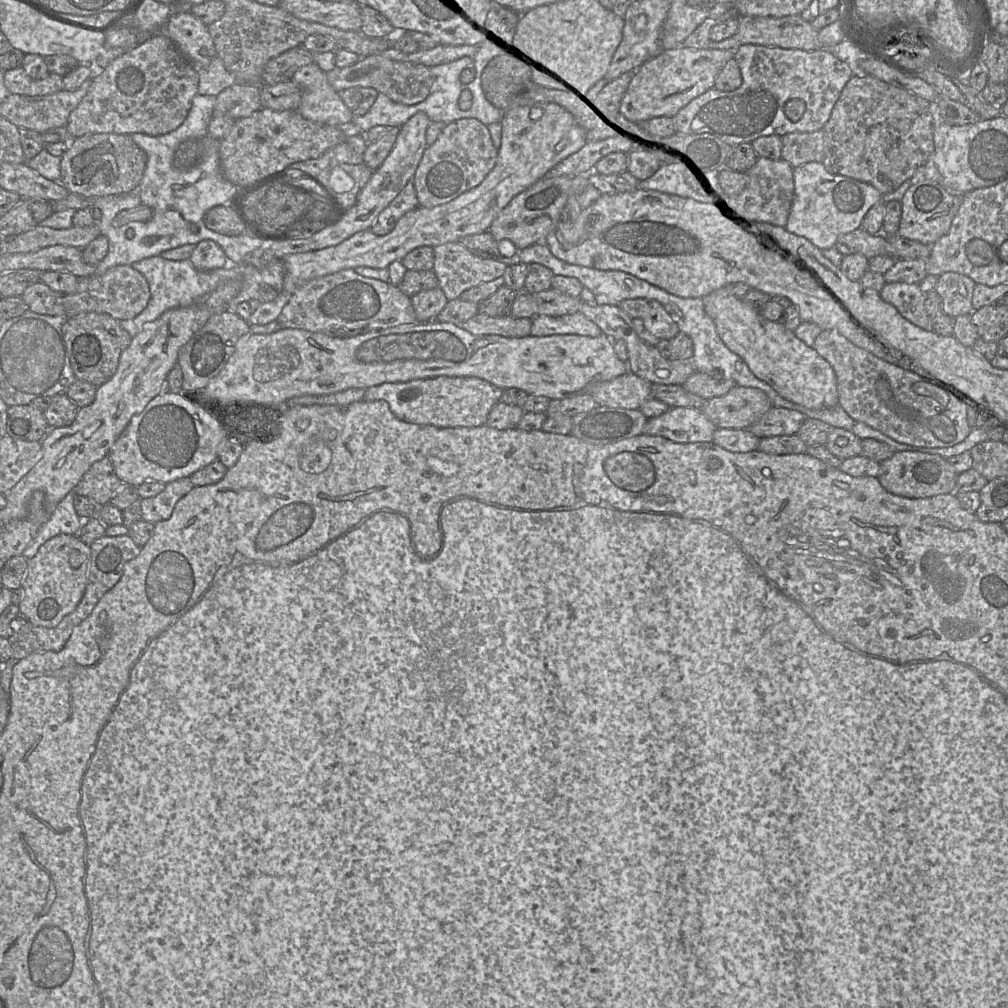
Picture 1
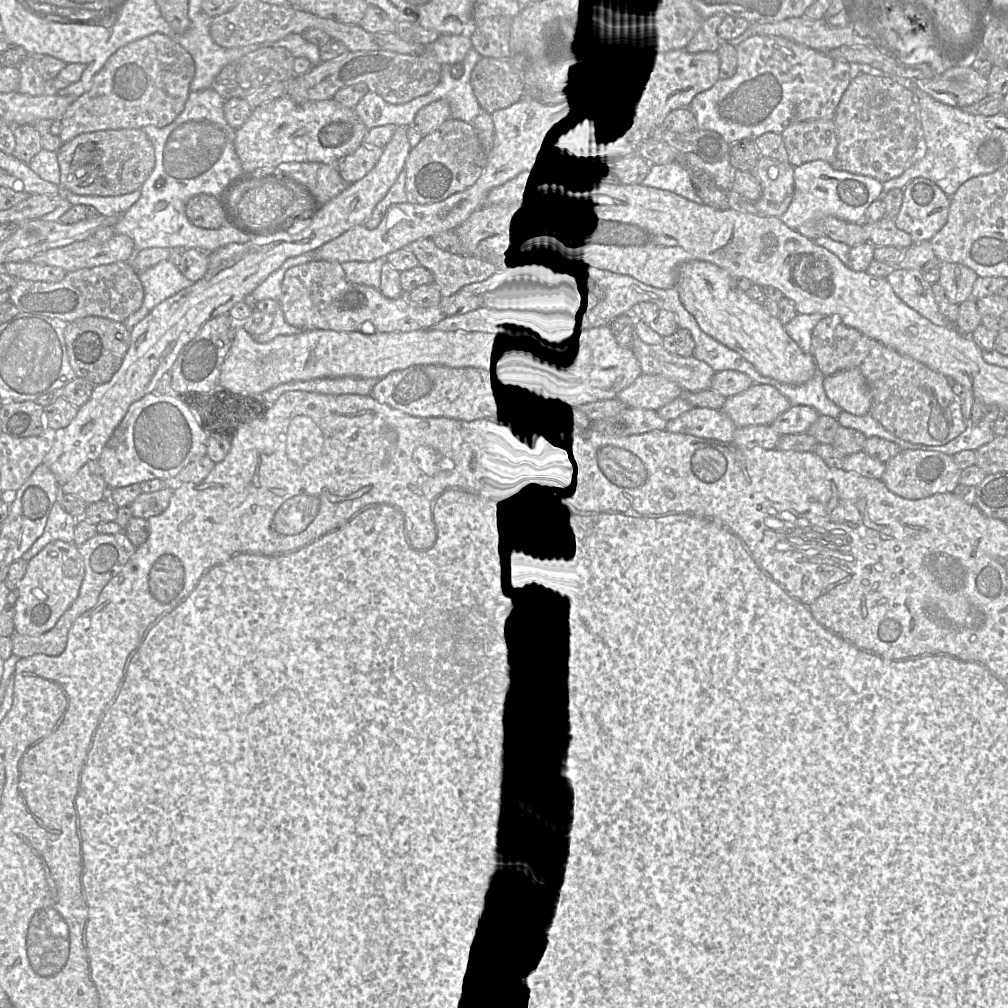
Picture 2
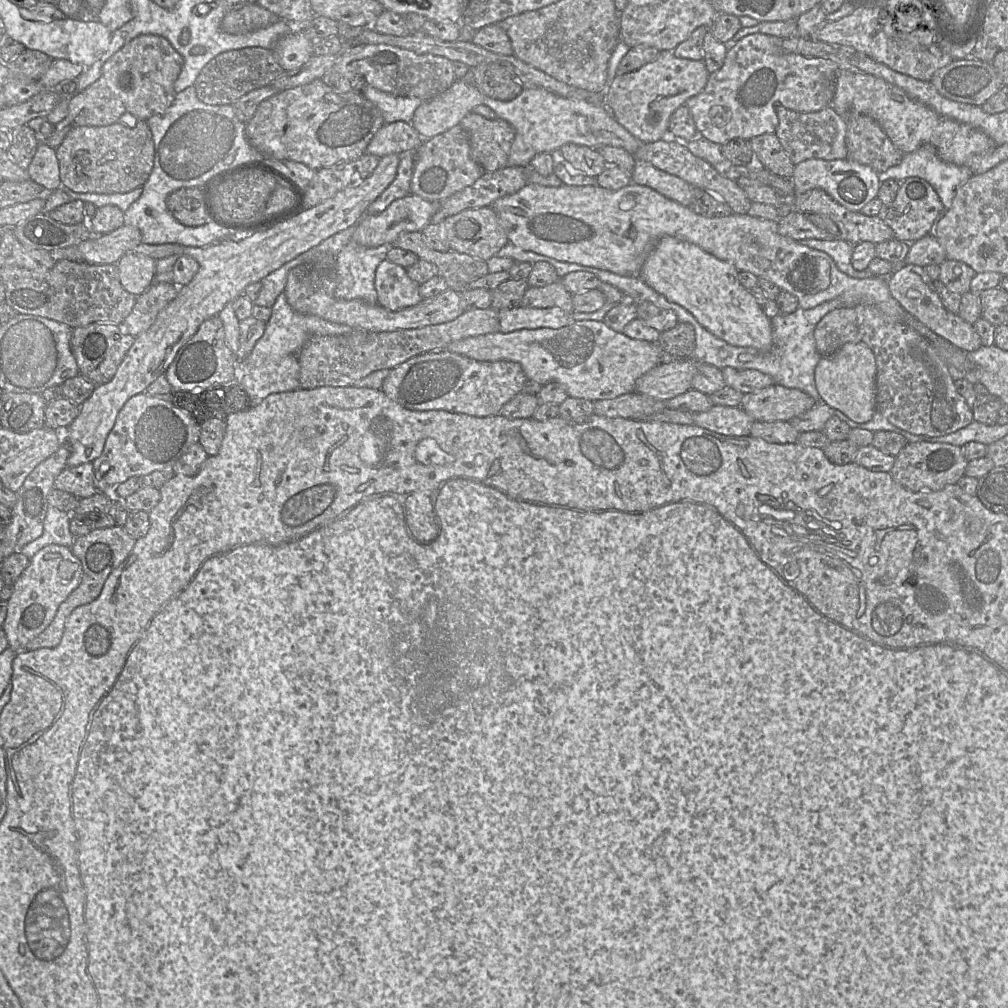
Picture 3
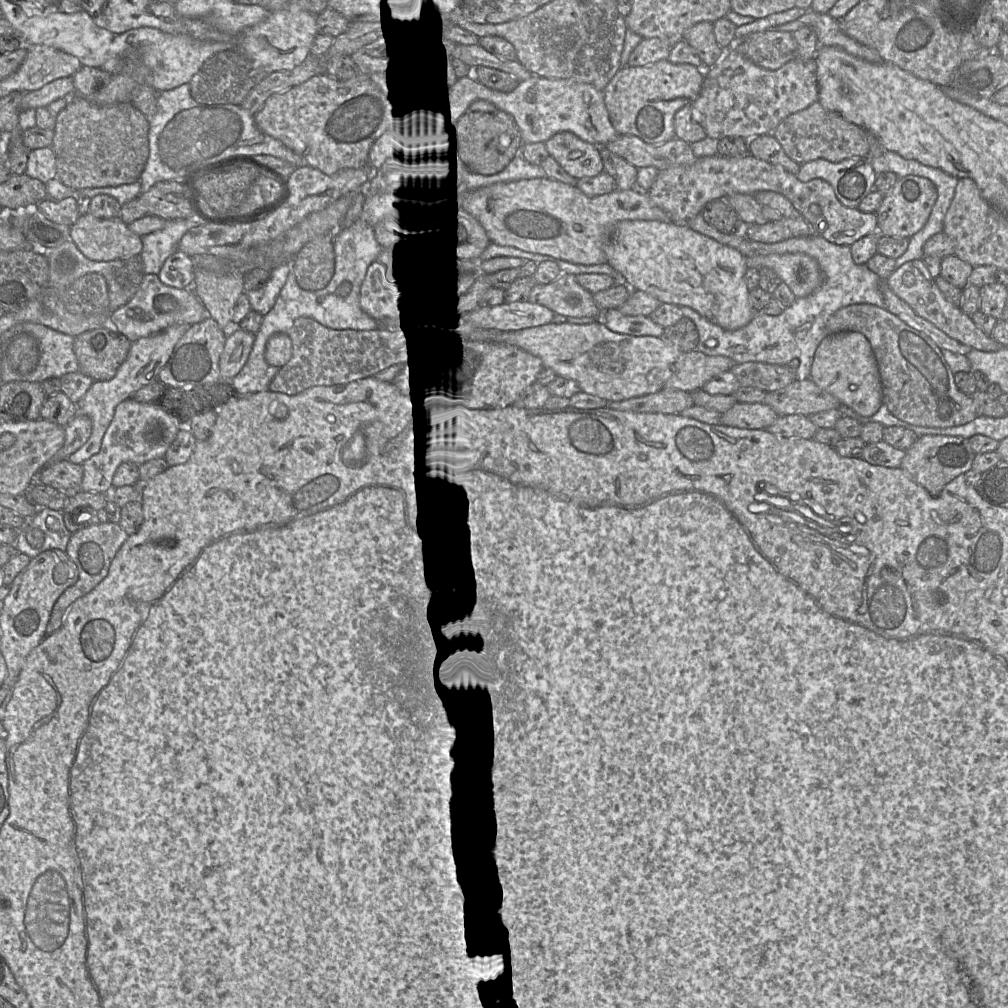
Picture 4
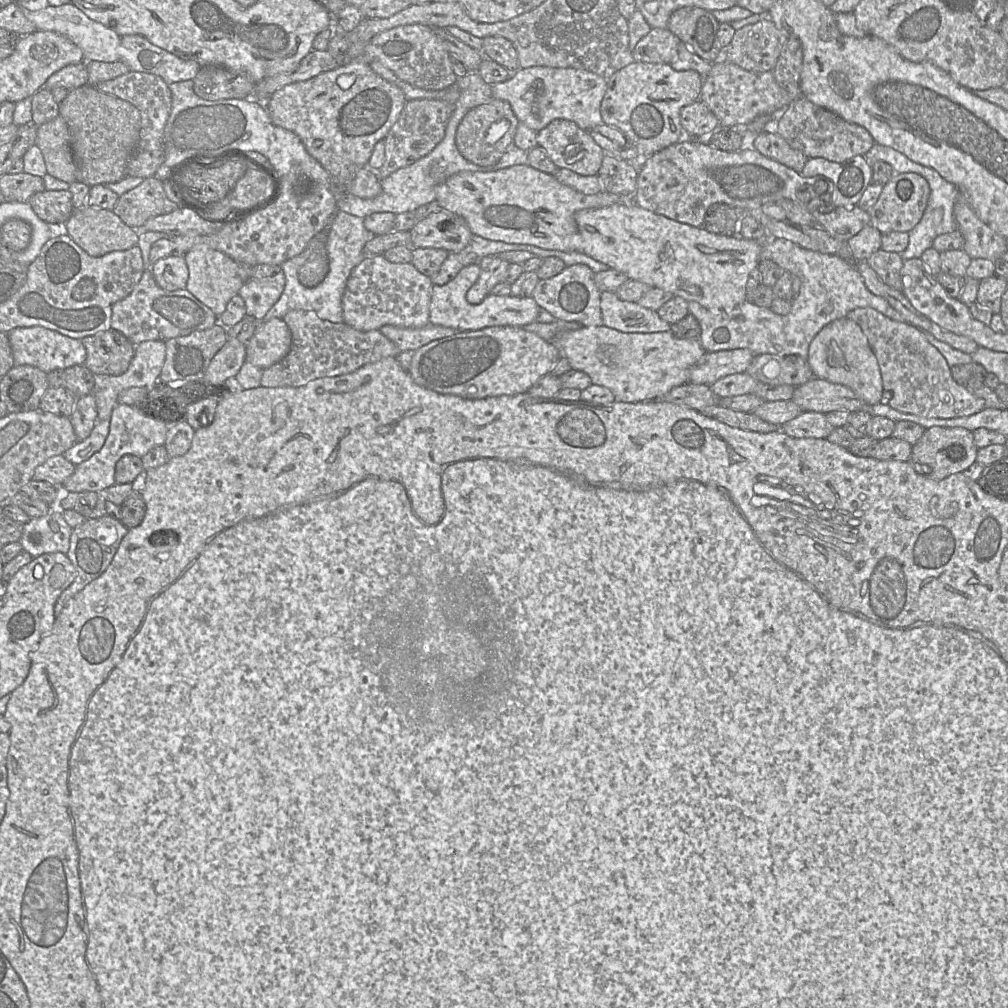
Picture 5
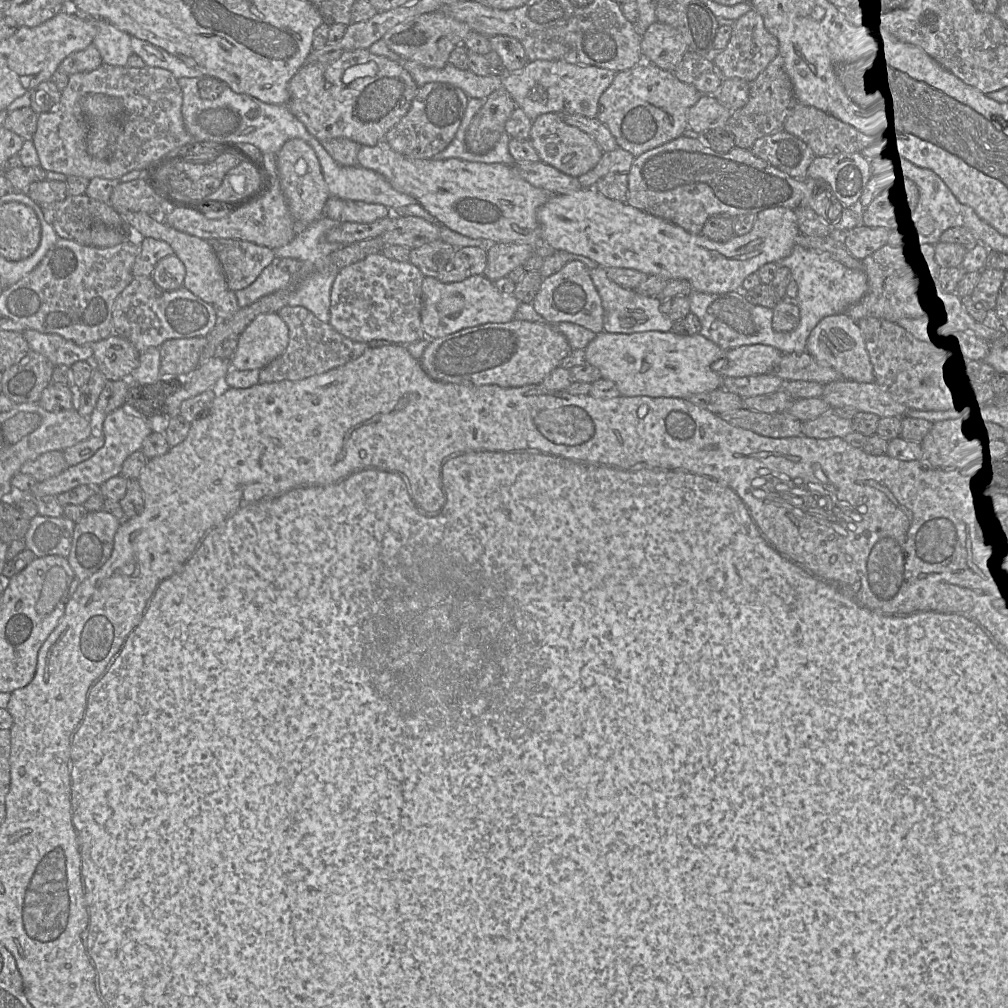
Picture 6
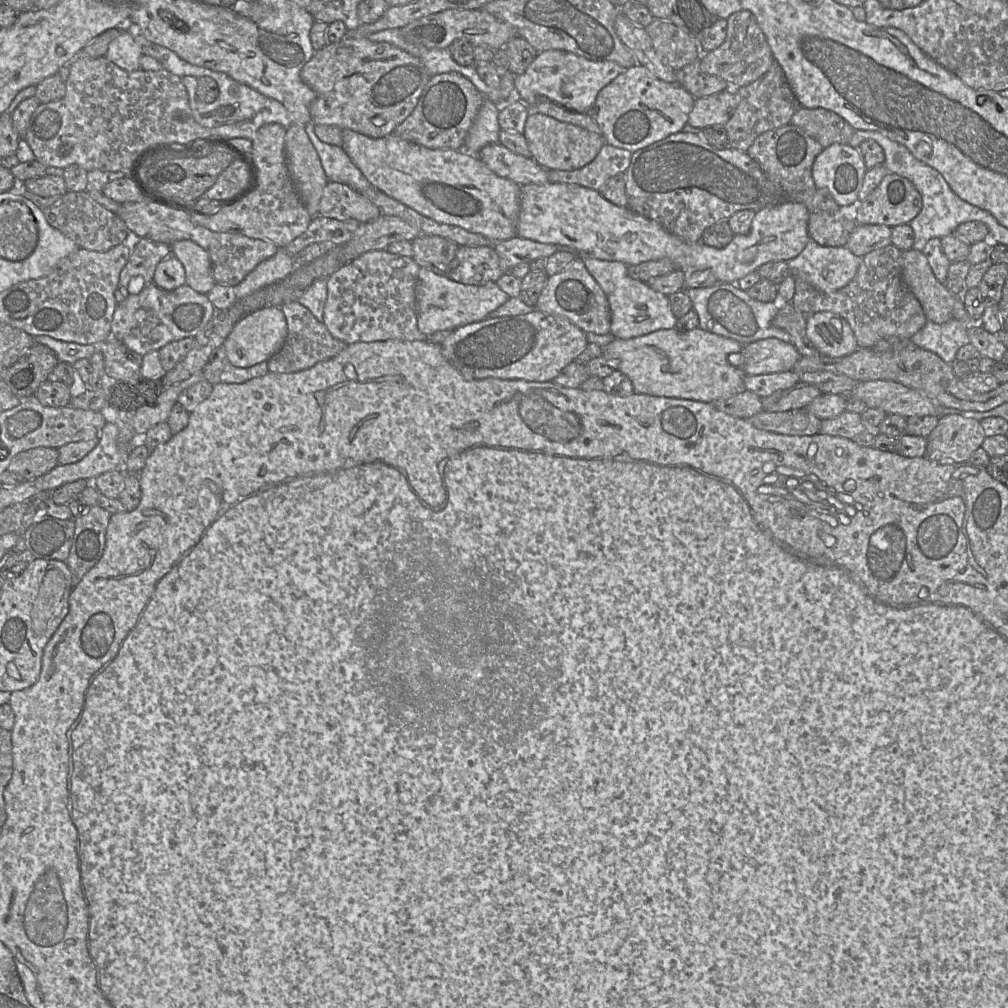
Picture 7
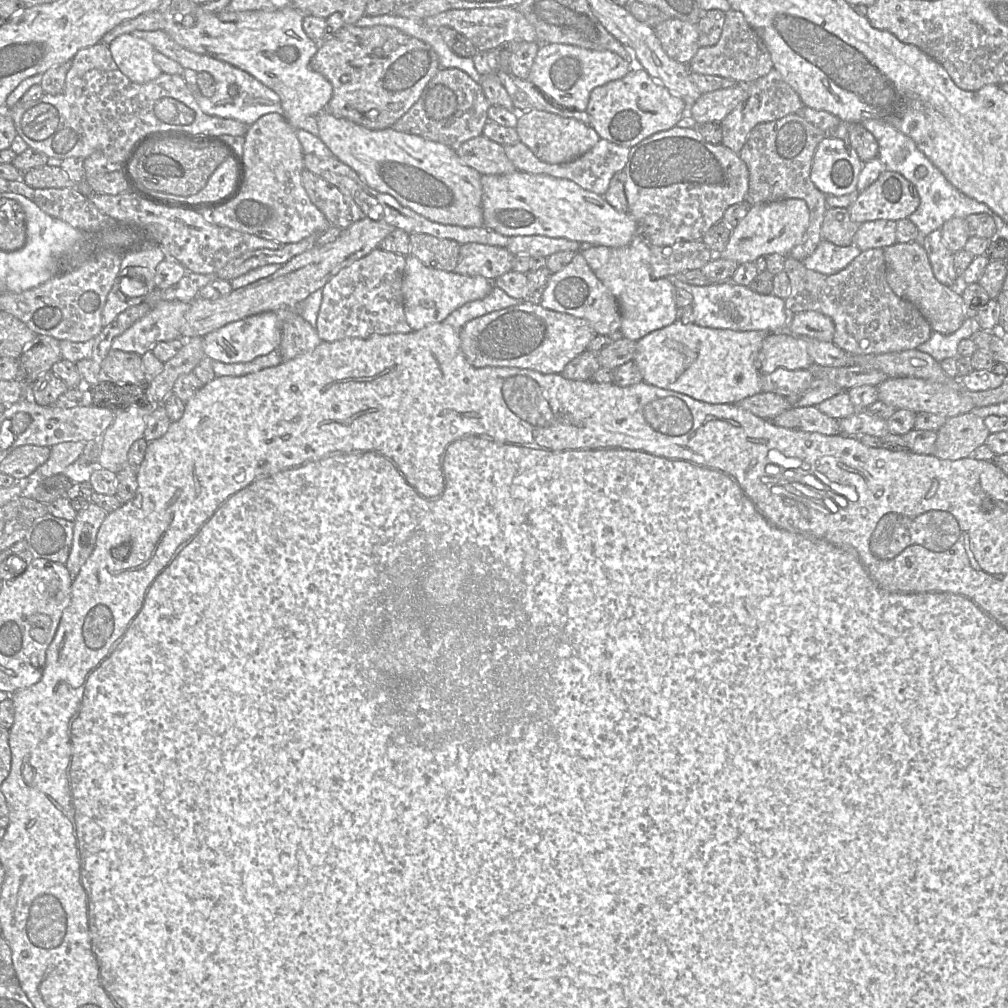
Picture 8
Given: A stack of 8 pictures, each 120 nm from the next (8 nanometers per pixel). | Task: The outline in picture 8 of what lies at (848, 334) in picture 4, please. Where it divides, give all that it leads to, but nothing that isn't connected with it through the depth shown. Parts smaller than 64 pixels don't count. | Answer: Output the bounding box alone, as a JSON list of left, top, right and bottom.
[787,311,835,342]

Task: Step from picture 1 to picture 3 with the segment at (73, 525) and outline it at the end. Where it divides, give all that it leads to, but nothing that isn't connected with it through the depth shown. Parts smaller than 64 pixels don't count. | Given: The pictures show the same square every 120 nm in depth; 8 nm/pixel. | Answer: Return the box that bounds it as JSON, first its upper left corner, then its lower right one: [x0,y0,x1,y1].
[21,505,75,559]

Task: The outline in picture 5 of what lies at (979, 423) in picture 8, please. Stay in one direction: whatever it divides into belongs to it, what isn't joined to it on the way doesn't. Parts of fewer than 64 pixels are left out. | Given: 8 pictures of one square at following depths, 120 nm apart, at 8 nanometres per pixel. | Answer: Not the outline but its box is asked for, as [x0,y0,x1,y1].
[910,426,977,480]

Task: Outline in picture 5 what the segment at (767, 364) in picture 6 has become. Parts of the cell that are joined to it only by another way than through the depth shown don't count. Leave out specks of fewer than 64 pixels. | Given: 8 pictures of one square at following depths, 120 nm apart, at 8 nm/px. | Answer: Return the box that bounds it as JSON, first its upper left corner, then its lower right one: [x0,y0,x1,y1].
[687,348,753,385]

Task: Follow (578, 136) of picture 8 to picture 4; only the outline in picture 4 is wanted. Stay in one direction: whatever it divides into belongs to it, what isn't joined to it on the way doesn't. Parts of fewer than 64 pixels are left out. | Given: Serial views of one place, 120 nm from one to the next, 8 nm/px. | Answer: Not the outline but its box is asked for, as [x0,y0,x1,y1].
[545,131,603,179]

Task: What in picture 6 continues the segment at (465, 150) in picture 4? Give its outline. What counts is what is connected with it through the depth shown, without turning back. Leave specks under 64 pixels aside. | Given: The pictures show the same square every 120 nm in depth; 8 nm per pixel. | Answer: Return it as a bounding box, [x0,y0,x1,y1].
[466,87,517,154]

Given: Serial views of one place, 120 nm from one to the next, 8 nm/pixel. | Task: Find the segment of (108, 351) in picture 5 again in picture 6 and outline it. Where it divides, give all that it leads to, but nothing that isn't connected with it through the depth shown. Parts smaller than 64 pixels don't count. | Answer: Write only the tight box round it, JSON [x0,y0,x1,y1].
[90,334,140,380]

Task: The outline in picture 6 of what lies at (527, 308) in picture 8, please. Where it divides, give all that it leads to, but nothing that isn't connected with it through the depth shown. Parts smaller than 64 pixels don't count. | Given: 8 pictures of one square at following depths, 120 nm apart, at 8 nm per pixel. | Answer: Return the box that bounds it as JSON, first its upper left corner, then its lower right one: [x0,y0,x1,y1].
[420,319,571,386]

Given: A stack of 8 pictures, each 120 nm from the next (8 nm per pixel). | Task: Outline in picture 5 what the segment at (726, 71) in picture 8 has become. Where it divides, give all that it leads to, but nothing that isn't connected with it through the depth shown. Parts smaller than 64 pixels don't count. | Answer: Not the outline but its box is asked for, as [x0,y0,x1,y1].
[725,20,789,72]

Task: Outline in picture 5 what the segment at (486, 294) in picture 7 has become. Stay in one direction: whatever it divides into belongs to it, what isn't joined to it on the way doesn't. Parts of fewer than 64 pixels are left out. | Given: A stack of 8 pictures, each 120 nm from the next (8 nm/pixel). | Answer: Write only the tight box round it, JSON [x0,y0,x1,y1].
[429,263,540,331]

